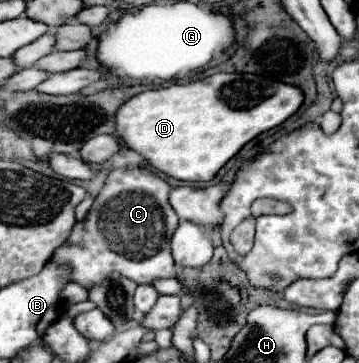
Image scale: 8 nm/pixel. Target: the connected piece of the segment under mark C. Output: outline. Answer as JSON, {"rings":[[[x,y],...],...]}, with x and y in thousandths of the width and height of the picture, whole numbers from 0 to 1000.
{"rings":[[[407,460],[312,466],[295,510],[262,548],[240,609],[217,609],[139,719],[195,736],[195,774],[256,796],[312,752],[345,758],[379,785],[423,785],[435,769],[485,769],[490,736],[474,702],[474,658],[501,614],[468,565],[474,510]]]}

